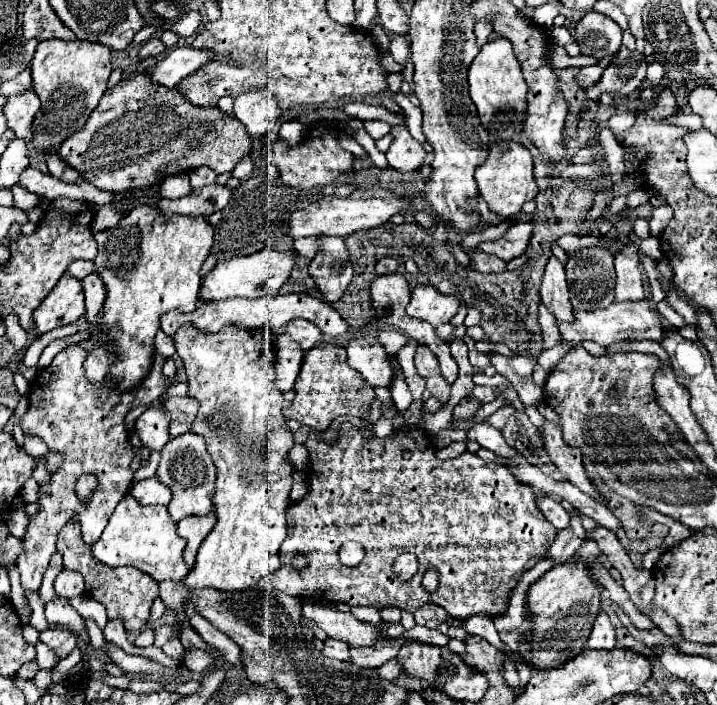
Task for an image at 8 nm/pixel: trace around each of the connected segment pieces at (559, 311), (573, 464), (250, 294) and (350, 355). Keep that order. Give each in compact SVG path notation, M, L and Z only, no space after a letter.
M555 256L549 258L549 264L545 268L541 284L541 300L559 322L573 322L573 308L569 302L565 270Z
M545 422L545 426L541 428L541 436L545 442L545 448L549 452L551 462L559 468L559 472L579 490L583 490L585 494L589 494L593 500L605 504L605 498L599 494L597 486L593 484L593 480L589 480L587 472L585 472L585 464L583 464L583 454L581 450L565 444L561 428Z
M263 248L261 252L255 252L251 256L233 256L227 262L221 262L213 268L213 272L203 280L203 292L201 298L211 300L225 300L233 296L241 298L261 298L261 296L275 296L279 294L279 288L289 280L291 270L297 264L297 252L277 252L273 248Z
M367 326L363 328L365 334L347 344L347 362L369 382L369 386L387 388L391 384L393 370L387 362L385 348L375 338L377 330L377 326Z

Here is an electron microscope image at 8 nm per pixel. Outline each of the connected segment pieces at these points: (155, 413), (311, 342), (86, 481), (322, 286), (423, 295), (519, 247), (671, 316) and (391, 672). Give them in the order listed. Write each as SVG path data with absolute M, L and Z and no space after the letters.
M149 408L137 418L135 432L145 448L161 450L169 442L169 416L161 408Z
M295 318L289 326L285 326L283 334L293 338L303 350L309 350L309 348L313 348L313 346L323 342L323 332L317 330L317 326L313 326L307 320L297 320Z
M87 474L87 476L81 476L81 478L79 478L77 486L79 486L79 494L81 494L81 498L89 498L91 492L97 488L97 480L95 480L93 474Z
M319 236L319 252L309 264L309 276L329 304L337 302L341 294L345 294L353 280L353 264L349 262L343 238Z
M417 284L411 290L411 300L421 300L421 302L409 302L407 314L425 320L435 328L443 322L449 322L457 314L457 308L461 304L461 298L457 298L455 294L443 294L439 292L439 288L431 284Z
M517 222L517 224L509 226L509 230L501 238L497 238L493 242L481 242L479 248L487 254L495 254L509 262L509 260L525 254L527 244L531 240L531 230L533 230L531 222Z
M665 294L665 298L661 300L661 302L658 303L657 305L657 310L663 316L663 318L667 319L668 322L676 327L680 328L686 325L684 319L669 306L669 300L667 300L667 294Z
M393 659L378 668L377 672L380 678L392 681L402 673L402 666L396 659Z

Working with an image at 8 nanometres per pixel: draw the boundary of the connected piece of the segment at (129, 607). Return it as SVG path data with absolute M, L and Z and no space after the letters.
M71 520L61 528L61 534L57 536L56 550L62 555L64 568L75 570L85 578L85 594L105 607L109 620L121 620L127 634L141 632L141 628L145 628L151 604L159 594L157 582L149 578L149 574L135 570L131 566L111 568L95 560L89 550L89 544L85 544L81 538L77 520Z

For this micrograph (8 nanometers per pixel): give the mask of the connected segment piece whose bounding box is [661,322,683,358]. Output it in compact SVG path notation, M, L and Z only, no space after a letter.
M665 322L665 330L667 330L667 332L665 332L665 338L661 340L661 346L663 346L663 348L669 352L669 356L673 358L675 348L677 348L677 344L679 344L679 342L683 342L683 338L679 336L679 332L673 332L673 330L671 330L671 326L669 326L667 322Z

